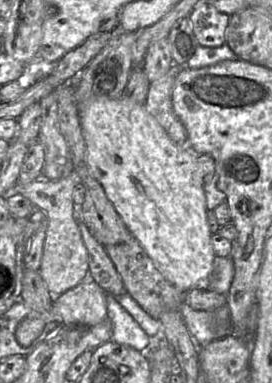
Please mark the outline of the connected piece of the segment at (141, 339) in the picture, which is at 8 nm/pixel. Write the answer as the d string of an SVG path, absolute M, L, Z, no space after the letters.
M108 294L107 319L112 323L111 340L121 345L127 345L139 352L146 353L151 347L152 339L145 333L132 316L124 310L116 298Z

